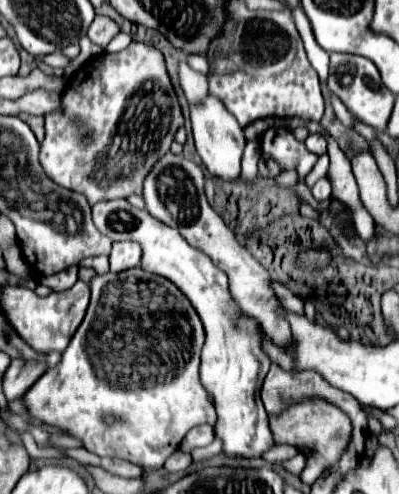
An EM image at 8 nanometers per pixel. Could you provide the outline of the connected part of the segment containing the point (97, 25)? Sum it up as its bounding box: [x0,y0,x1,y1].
[87,16,119,48]

